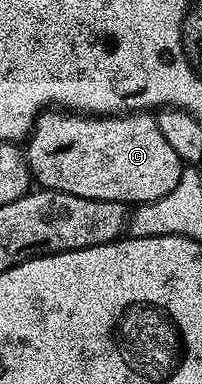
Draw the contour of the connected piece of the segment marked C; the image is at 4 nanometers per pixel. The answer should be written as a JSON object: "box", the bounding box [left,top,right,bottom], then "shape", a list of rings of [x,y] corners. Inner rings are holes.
{"box":[26,108,184,205],"shape":[[[51,108],[36,118],[26,143],[26,158],[33,180],[45,190],[68,192],[92,200],[116,200],[139,205],[164,197],[178,185],[184,164],[168,144],[153,114],[129,112],[116,116],[87,116],[67,109]]]}

